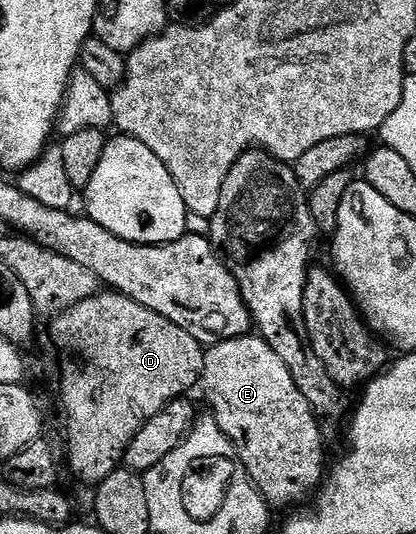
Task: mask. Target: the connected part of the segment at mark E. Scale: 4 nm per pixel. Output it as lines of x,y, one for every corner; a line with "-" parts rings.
246,335
243,337
226,337
218,340
206,352
205,355
205,376
203,378
203,390
205,389
205,397
209,400
211,415
216,419
217,425
227,435
227,439
237,449
237,458
241,460
241,465
249,473
249,478
253,481
253,486
257,488
258,493
265,498
270,506
289,505
296,497
301,497
304,493
310,495
316,494
320,490
327,476
327,461
325,465
325,445
326,438
321,435
322,422
314,415
311,403
307,403
307,399
303,399
303,395
299,392
299,387
295,387
295,379
291,379
291,371
287,371
287,367
283,364
283,359
279,359
279,355
275,355
275,351
271,351
271,347
259,335

